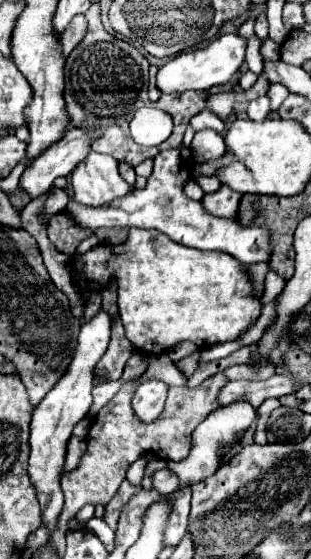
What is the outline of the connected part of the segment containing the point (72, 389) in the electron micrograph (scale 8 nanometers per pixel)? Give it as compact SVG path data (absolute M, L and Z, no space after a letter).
M103 310L89 322L81 326L79 340L77 340L77 350L73 356L73 362L69 370L63 374L61 382L39 402L39 406L33 410L33 420L31 420L31 456L29 456L29 476L31 482L37 488L37 500L41 504L43 512L43 522L49 526L49 530L55 528L57 514L61 512L63 506L63 494L59 486L59 474L63 472L63 462L65 462L65 448L67 440L71 438L73 426L87 414L91 406L91 390L93 390L93 370L99 358L105 354L109 346L109 334L111 334L111 318Z

